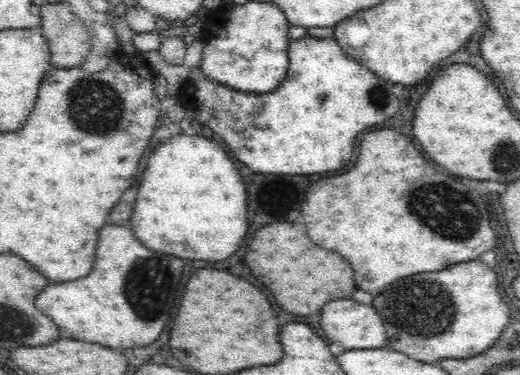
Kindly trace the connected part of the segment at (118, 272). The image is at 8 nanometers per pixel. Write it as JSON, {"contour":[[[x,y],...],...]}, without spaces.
{"contour":[[[106,224],[98,234],[92,272],[74,282],[46,286],[36,296],[36,304],[58,324],[60,338],[86,340],[108,348],[148,346],[160,338],[160,332],[170,320],[172,302],[176,302],[182,280],[182,268],[184,260],[144,248],[129,225]]]}

